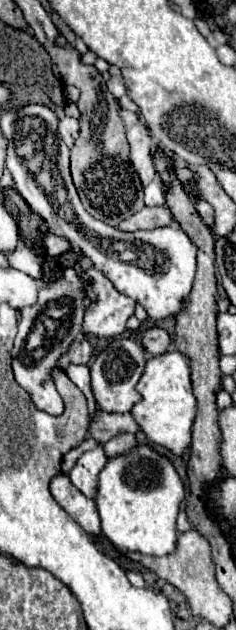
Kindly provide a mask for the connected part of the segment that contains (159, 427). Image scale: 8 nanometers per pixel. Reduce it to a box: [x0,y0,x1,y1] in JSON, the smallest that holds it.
[132,350,196,456]

